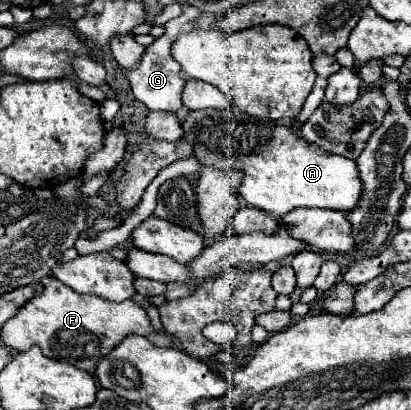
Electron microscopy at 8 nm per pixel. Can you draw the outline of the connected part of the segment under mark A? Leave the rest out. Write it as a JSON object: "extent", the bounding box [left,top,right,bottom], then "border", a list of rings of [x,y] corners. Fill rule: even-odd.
{"extent":[182,106,362,218],"border":[[[230,106],[224,110],[190,110],[182,118],[184,140],[192,144],[192,154],[202,166],[242,172],[238,196],[250,206],[280,218],[294,208],[352,210],[362,192],[354,160],[324,152],[306,142],[288,126],[278,126],[268,118],[248,116]]]}

